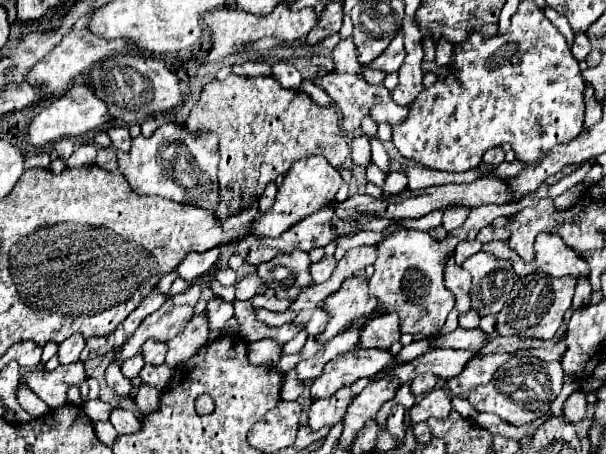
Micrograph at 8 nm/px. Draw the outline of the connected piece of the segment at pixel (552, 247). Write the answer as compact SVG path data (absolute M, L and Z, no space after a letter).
M542 232L536 238L536 258L530 264L524 262L514 250L508 248L506 242L490 242L482 246L486 252L492 252L500 258L508 258L512 263L512 270L518 278L526 277L537 272L544 272L554 278L562 276L576 276L576 278L588 278L590 268L588 260L578 254L578 250L568 248L560 236Z

